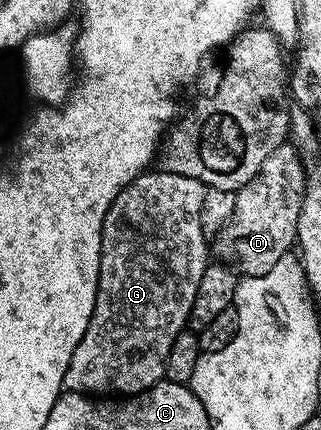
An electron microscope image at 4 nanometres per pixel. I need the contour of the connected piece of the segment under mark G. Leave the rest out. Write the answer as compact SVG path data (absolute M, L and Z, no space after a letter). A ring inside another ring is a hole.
M146 170L113 199L113 205L107 210L101 231L101 261L99 262L95 310L91 314L91 322L87 326L79 346L75 346L75 354L71 354L71 362L67 366L64 383L64 387L68 391L82 394L120 394L122 397L128 398L137 395L138 392L146 392L151 385L157 384L163 379L167 353L171 351L171 342L175 342L175 338L180 332L186 331L191 314L191 302L195 302L195 290L199 290L199 278L203 278L203 270L207 263L207 257L205 257L205 252L207 256L207 241L199 226L199 210L203 206L205 189L205 185L199 183L195 178L183 178L183 174Z

